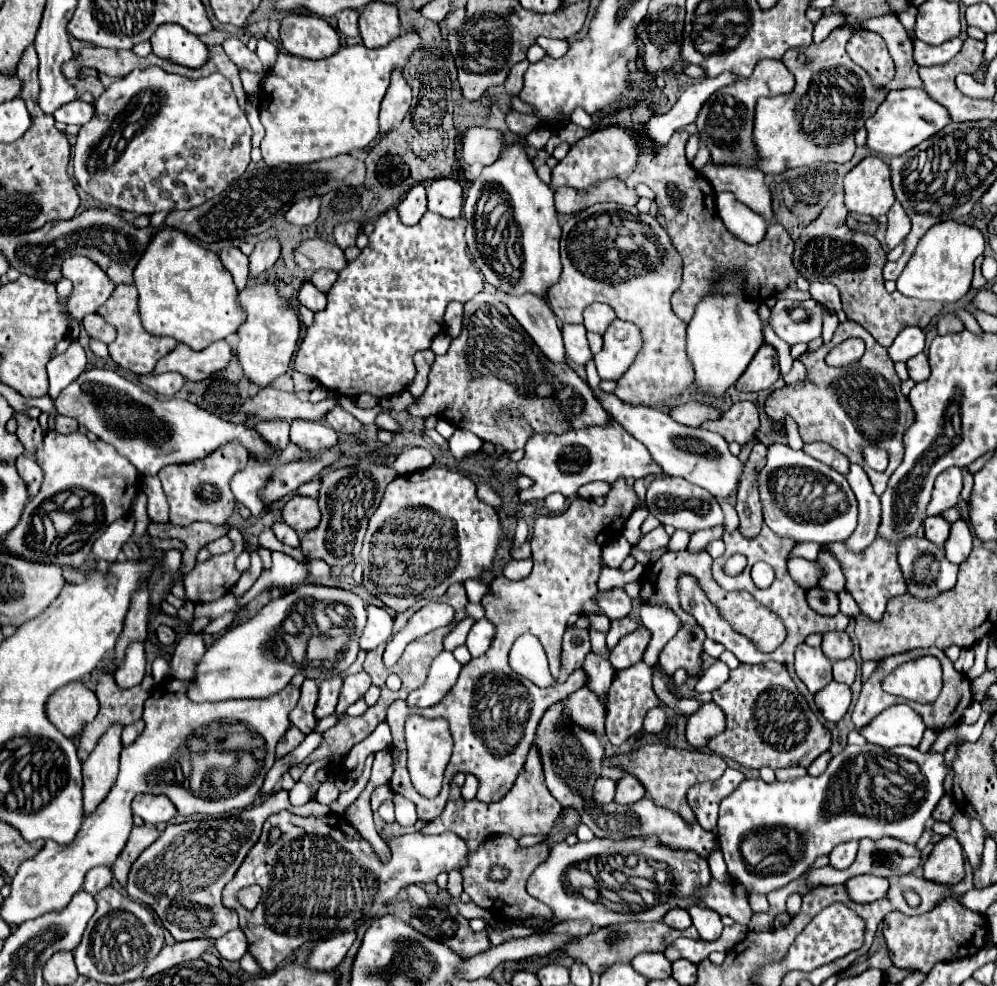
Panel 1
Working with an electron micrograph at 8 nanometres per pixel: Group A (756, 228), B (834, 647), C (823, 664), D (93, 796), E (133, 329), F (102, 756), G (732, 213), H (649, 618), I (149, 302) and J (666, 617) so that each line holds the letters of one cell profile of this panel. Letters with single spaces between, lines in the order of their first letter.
A G
B
C
D F
E
H J
I

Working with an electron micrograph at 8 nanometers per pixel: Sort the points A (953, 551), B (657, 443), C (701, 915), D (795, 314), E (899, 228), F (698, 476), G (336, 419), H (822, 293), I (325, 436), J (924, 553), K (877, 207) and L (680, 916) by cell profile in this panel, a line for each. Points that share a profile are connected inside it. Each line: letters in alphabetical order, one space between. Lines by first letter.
A
B F
C
D
E
G
H
I
J
K
L

